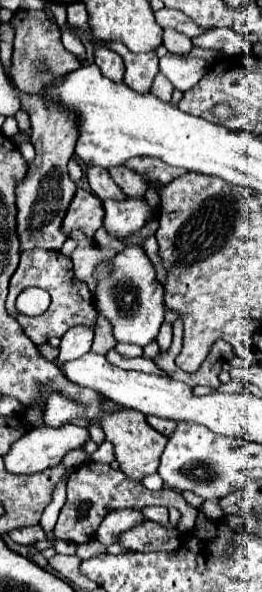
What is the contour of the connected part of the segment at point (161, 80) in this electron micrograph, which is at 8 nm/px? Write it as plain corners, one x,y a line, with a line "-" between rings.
156,76
156,78
154,78
154,84
152,84
152,94
154,94
154,96
158,96
158,98
164,100
164,102
170,102
172,90
174,90
174,86
172,86
164,76

